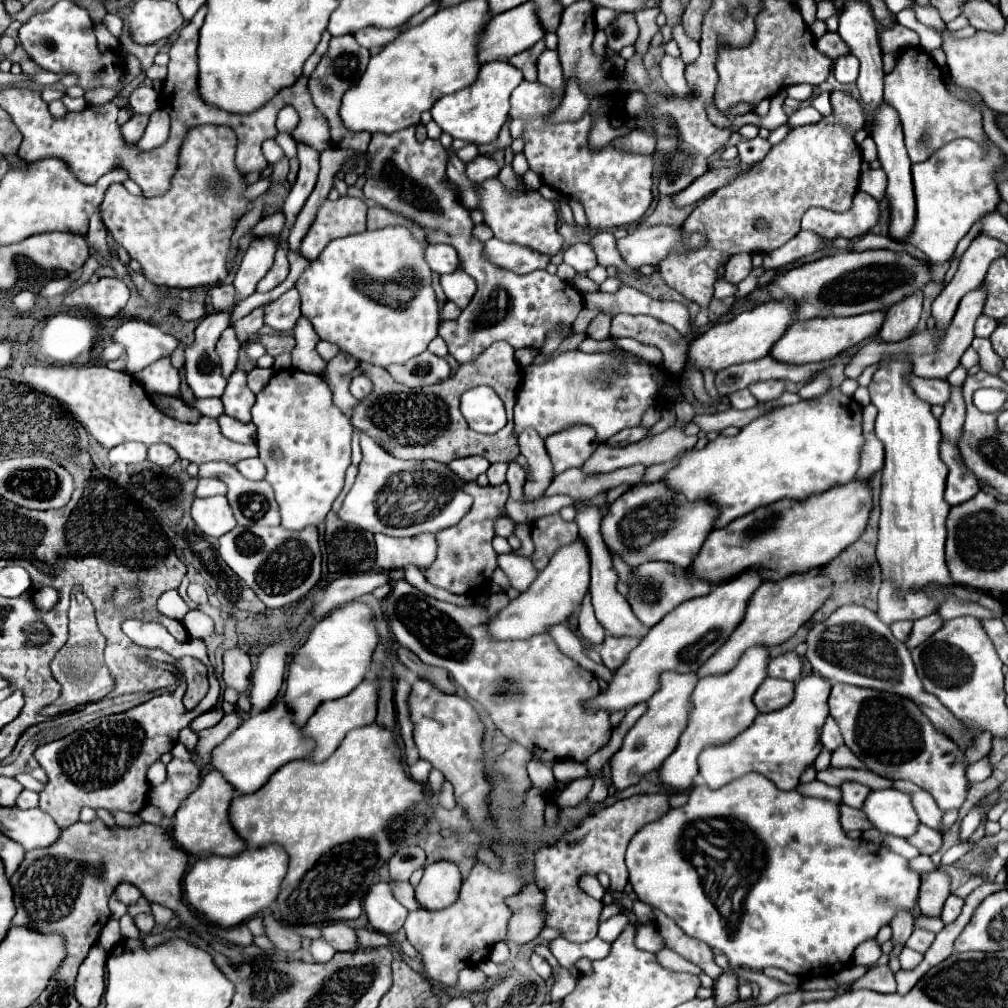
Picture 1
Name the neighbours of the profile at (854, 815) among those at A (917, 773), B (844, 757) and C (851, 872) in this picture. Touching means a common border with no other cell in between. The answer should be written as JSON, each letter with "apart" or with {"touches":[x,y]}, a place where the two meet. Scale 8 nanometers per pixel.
{"A":"apart","B":"apart","C":{"touches":[839,820]}}

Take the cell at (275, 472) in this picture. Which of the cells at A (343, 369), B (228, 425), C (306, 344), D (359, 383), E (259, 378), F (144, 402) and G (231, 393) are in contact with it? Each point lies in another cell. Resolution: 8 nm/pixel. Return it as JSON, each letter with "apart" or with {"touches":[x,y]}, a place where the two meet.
{"A":{"touches":[332,397]},"B":{"touches":[256,430]},"C":{"touches":[305,371]},"D":"apart","E":{"touches":[265,384]},"F":{"touches":[257,449]},"G":{"touches":[251,407]}}

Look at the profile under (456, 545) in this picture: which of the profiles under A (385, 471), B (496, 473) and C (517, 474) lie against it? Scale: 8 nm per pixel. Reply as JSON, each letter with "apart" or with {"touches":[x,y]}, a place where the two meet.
{"A":{"touches":[465,514]},"B":{"touches":[497,485]},"C":{"touches":[507,489]}}

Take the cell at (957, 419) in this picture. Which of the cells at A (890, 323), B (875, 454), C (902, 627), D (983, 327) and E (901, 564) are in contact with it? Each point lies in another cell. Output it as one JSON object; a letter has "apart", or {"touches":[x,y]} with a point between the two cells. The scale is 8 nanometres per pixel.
{"A":"apart","B":"apart","C":"apart","D":"apart","E":{"touches":[939,429]}}

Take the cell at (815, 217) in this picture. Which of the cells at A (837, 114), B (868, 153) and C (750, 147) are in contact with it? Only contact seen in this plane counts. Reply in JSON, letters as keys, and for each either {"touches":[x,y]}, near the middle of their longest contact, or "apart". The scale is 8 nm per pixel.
{"A":{"touches":[828,209]},"B":"apart","C":"apart"}

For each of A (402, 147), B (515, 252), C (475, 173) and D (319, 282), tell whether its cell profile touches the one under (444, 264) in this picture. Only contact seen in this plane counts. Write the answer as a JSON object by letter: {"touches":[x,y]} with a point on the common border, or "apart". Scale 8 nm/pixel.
{"A":{"touches":[449,245]},"B":"apart","C":"apart","D":{"touches":[425,259]}}

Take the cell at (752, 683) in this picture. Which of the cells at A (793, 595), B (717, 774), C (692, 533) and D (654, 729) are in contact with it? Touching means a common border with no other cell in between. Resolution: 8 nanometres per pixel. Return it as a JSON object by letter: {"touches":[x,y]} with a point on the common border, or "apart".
{"A":{"touches":[736,663]},"B":{"touches":[721,744]},"C":"apart","D":{"touches":[683,728]}}

